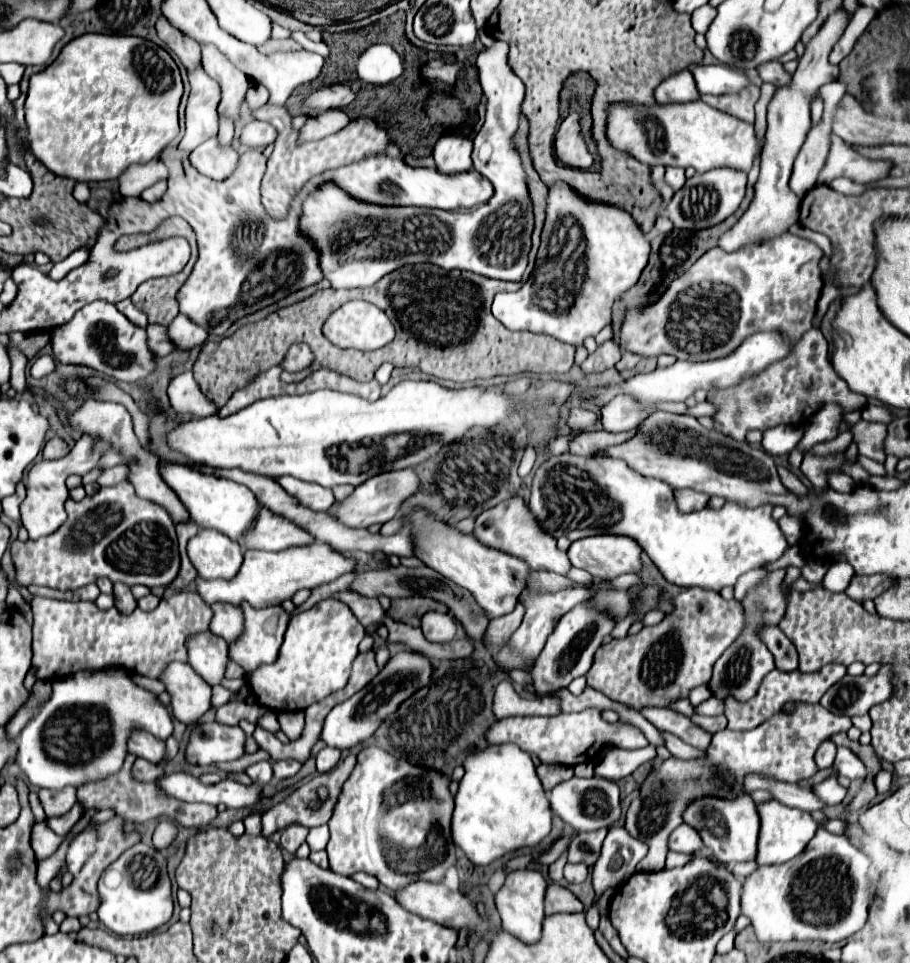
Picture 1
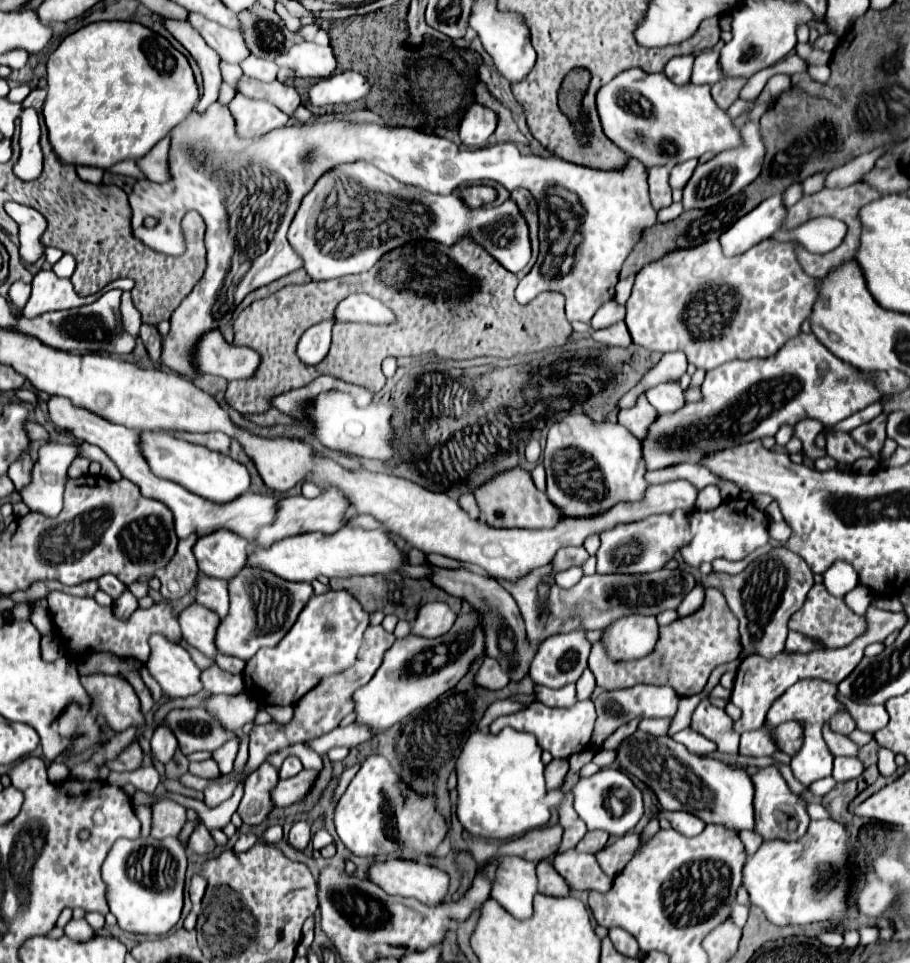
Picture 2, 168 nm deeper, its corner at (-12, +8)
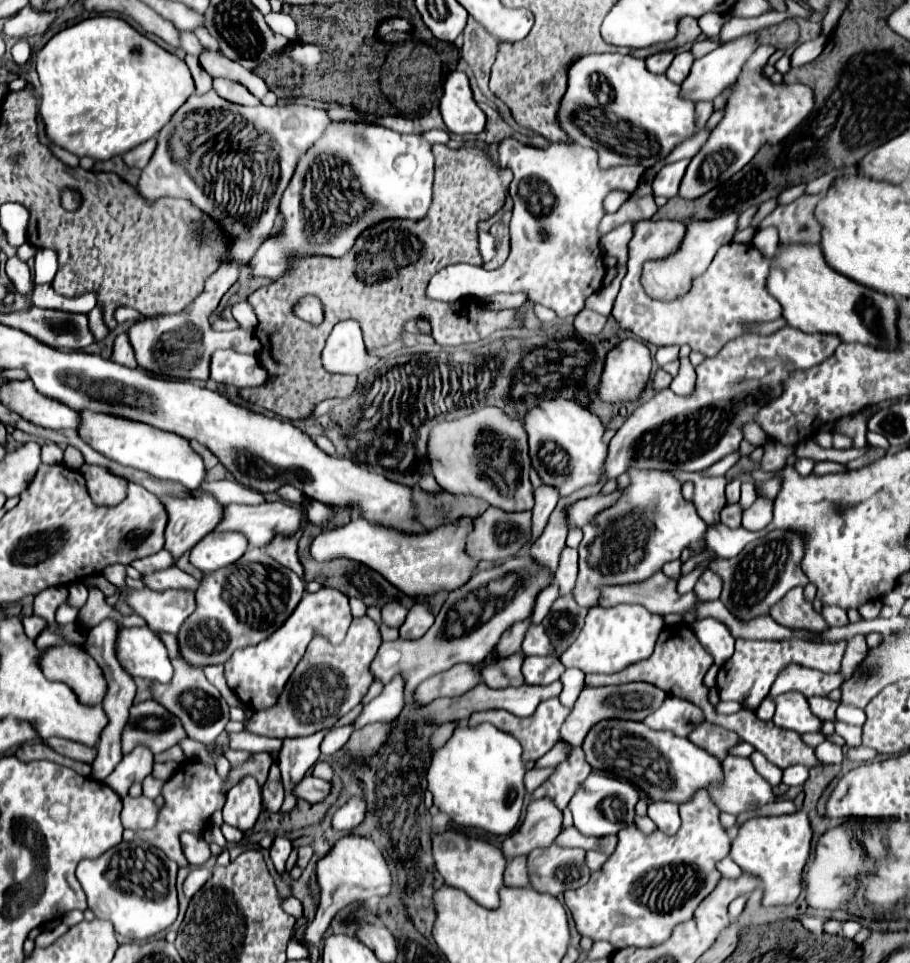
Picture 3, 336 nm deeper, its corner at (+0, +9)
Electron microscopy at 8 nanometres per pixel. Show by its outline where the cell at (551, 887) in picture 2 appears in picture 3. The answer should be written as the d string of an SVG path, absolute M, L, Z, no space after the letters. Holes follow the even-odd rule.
M515 857L509 861L505 869L505 885L507 887L529 887L529 871L527 857Z

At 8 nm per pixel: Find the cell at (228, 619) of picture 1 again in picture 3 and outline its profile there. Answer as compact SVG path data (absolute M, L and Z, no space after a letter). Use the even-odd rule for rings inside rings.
M169 567L163 569L159 573L153 573L151 577L145 577L147 587L155 589L155 591L167 591L167 589L189 589L189 591L197 591L201 581L197 581L195 577L187 575L185 571L177 569L177 567Z

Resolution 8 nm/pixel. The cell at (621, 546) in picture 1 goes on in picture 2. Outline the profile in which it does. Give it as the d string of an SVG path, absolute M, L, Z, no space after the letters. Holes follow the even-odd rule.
M673 510L671 514L649 516L639 522L619 524L609 532L601 534L601 546L597 550L597 572L599 574L647 574L663 568L675 552L689 542L687 532L687 510Z

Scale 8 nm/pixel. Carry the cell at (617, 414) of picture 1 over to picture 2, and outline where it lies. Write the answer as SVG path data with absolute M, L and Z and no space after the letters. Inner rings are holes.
M665 382L665 384L659 384L651 390L647 390L647 400L655 406L655 410L659 414L675 412L675 410L679 410L679 406L685 404L683 390L679 388L677 382Z

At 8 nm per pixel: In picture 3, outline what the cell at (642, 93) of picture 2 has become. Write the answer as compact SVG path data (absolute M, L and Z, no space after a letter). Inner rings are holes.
M619 53L587 55L575 61L569 69L569 85L561 101L559 121L575 143L583 147L591 147L599 153L601 167L607 169L613 165L643 165L645 169L649 169L659 161L663 161L679 143L691 139L697 133L693 103L681 97L679 89L681 87L669 81L665 75L649 73L645 69L643 59L635 59L631 55L619 55Z

